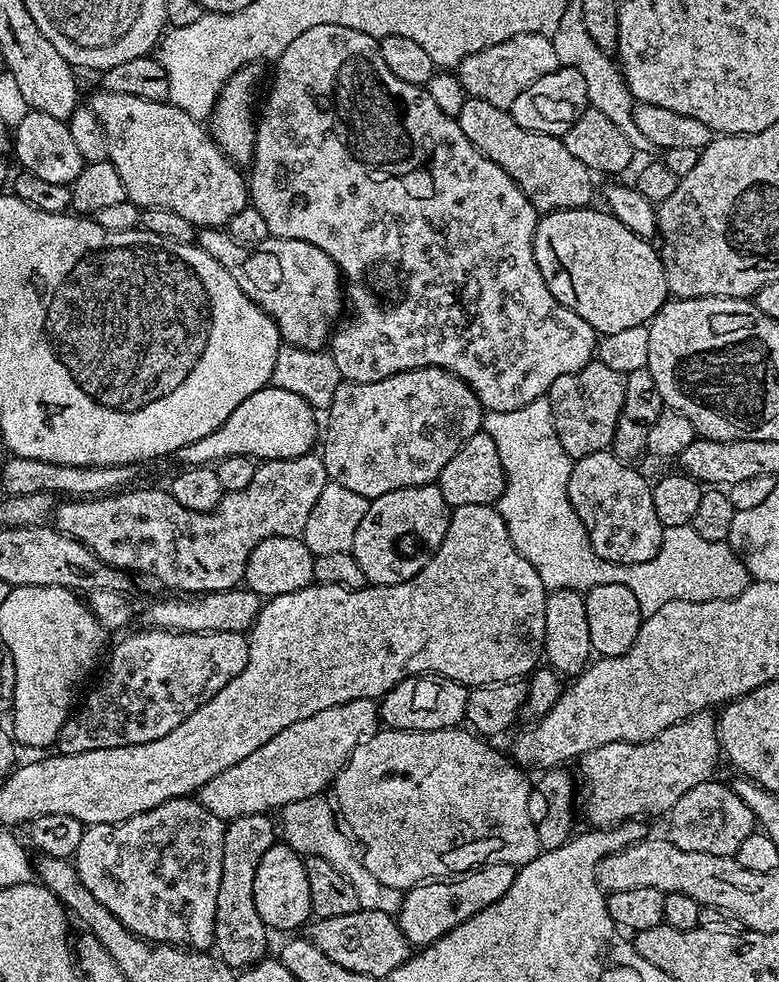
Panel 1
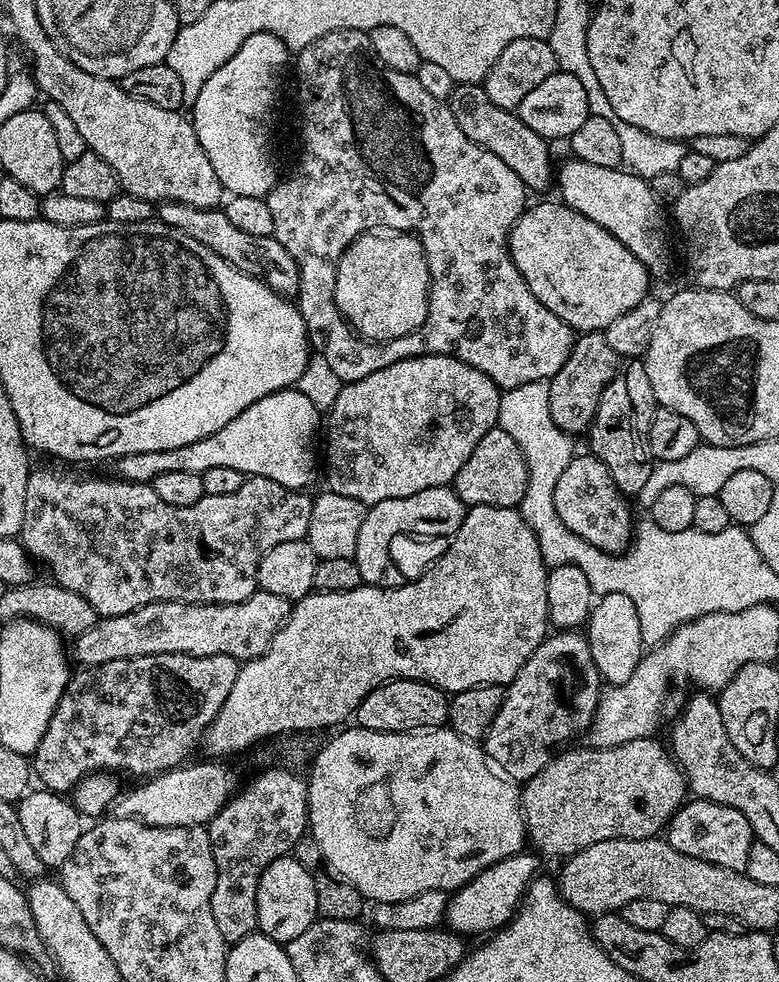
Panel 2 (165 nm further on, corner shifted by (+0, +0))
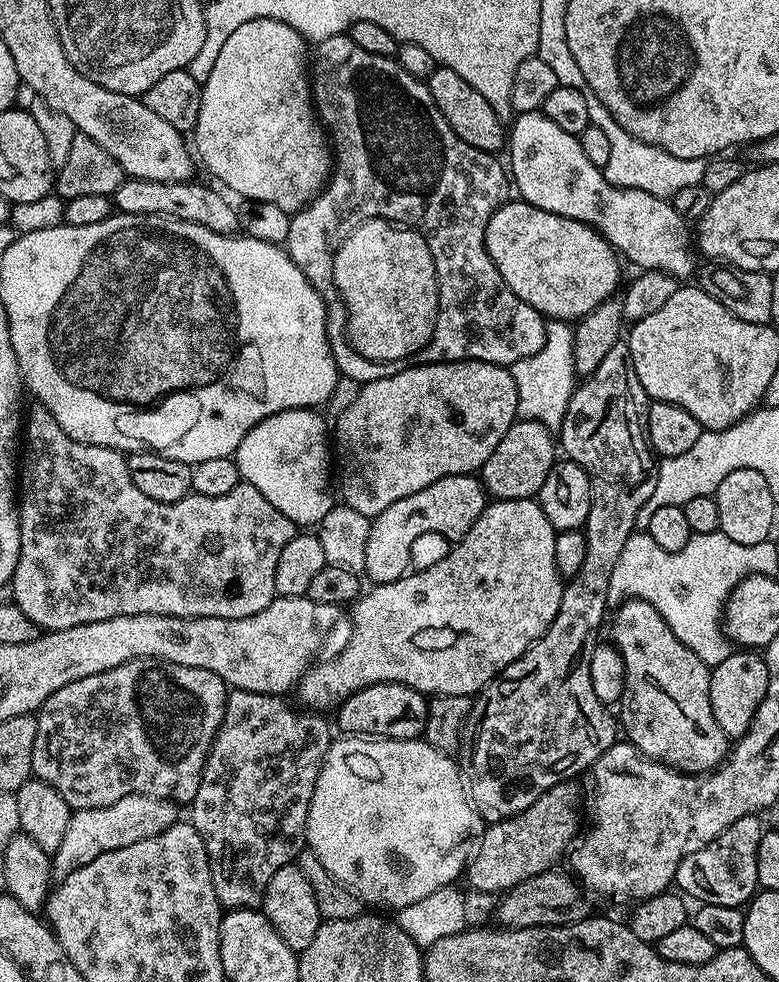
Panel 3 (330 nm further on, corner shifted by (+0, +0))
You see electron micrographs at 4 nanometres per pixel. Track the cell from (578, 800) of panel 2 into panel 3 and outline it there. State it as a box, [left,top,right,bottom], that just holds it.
[466,782,580,894]

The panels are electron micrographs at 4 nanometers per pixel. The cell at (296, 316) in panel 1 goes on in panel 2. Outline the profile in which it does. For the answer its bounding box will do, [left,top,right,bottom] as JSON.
[154,200,300,294]

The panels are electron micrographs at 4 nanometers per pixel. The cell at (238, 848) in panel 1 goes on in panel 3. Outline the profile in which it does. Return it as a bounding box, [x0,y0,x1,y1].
[190,688,334,910]

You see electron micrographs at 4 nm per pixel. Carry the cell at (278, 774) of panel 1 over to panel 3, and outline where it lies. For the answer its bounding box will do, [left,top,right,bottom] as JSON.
[51,792,178,878]

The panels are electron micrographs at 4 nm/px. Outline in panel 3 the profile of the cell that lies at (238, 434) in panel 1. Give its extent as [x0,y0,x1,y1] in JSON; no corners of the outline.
[234,408,334,526]

